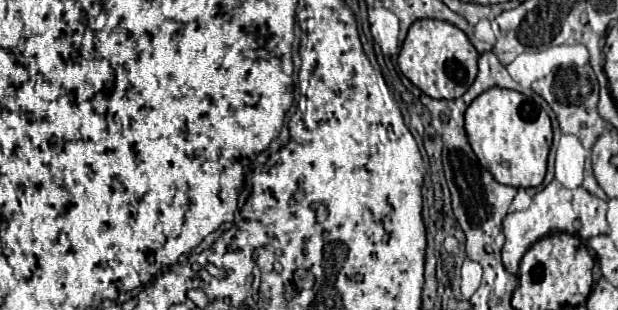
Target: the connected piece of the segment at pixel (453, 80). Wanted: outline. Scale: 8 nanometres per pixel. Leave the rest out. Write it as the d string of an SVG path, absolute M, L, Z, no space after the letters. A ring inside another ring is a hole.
M418 19L412 23L398 55L400 71L426 95L434 99L458 99L474 83L478 75L478 51L464 31L448 21Z

